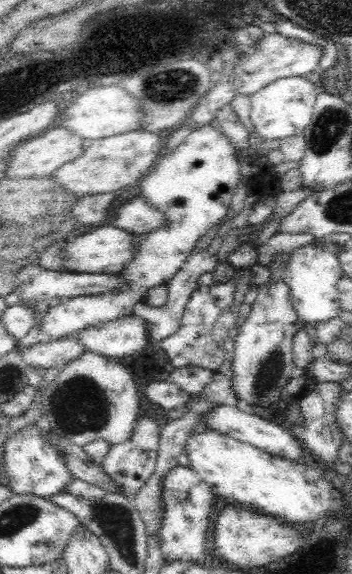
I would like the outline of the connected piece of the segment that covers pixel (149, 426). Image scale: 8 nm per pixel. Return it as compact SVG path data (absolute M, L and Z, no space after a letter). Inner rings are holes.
M138 416L131 438L107 450L107 455L99 466L110 480L117 485L119 495L134 498L139 489L149 480L157 465L159 440L160 429L157 422L149 416Z

